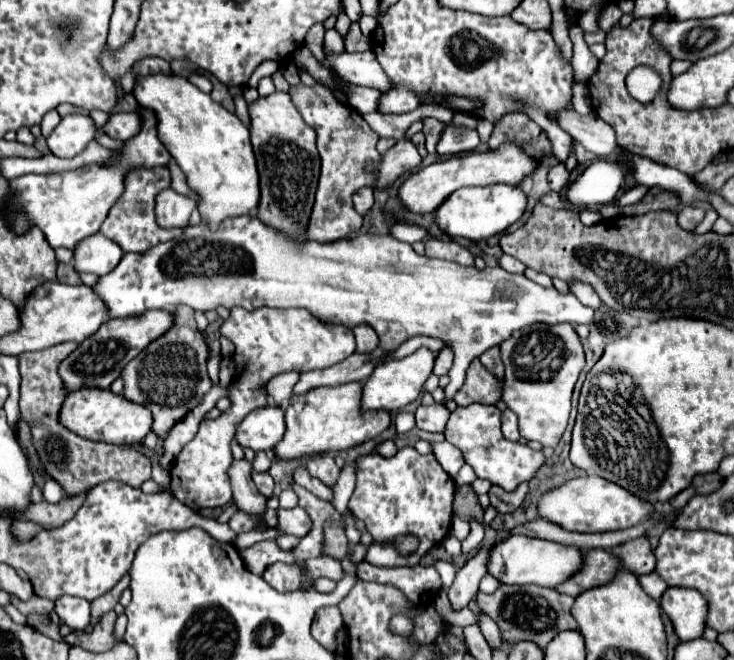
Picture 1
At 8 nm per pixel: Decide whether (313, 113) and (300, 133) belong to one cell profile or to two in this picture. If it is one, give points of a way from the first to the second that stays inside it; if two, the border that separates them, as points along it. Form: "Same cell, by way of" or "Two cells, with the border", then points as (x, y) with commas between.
Two cells, with the border (289, 93), (296, 109), (302, 115), (302, 119), (317, 133), (321, 173), (311, 212)

